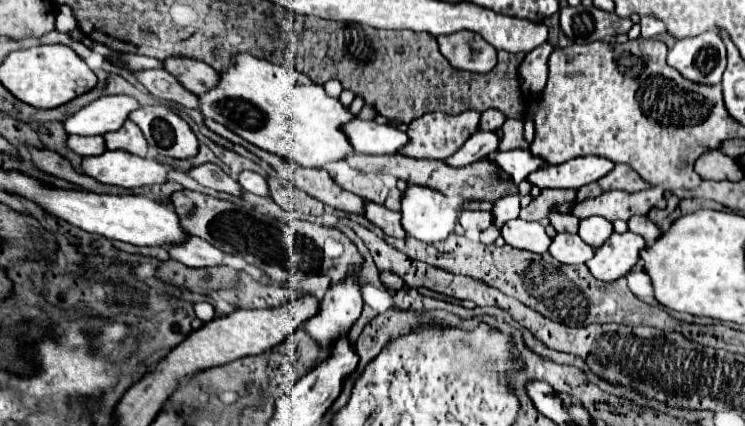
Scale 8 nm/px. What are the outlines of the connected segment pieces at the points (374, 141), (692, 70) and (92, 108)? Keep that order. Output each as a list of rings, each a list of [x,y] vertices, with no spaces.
[[[354,119],[344,125],[344,133],[352,141],[354,151],[364,155],[390,155],[408,145],[406,131],[400,131],[390,123]]]
[[[716,31],[700,33],[696,37],[684,37],[674,43],[668,53],[668,65],[676,67],[686,79],[694,83],[720,83],[722,73],[726,69],[726,47]]]
[[[104,95],[64,121],[64,129],[72,135],[104,135],[120,129],[128,113],[138,109],[138,101],[128,95]]]

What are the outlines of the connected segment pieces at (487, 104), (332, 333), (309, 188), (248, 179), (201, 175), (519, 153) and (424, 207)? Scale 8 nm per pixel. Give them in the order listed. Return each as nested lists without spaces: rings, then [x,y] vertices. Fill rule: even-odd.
[[[296,17],[296,19],[292,19],[292,25],[294,25],[294,33],[298,35],[298,41],[296,41],[296,55],[294,55],[294,67],[298,69],[298,71],[302,71],[302,73],[306,73],[314,83],[318,83],[318,85],[322,85],[322,83],[326,83],[328,79],[338,79],[340,83],[342,83],[342,87],[344,89],[350,89],[352,93],[356,93],[356,95],[362,95],[364,97],[364,101],[366,103],[370,103],[370,105],[374,105],[376,107],[376,111],[382,115],[382,117],[386,117],[386,119],[402,119],[404,123],[410,123],[410,121],[414,121],[414,119],[418,119],[418,117],[422,117],[424,113],[432,113],[432,111],[444,111],[444,113],[448,113],[448,115],[458,115],[458,113],[462,113],[464,109],[476,109],[476,111],[486,111],[486,109],[490,109],[490,107],[494,107],[494,109],[500,109],[506,117],[516,117],[516,119],[520,119],[522,117],[522,113],[524,113],[524,97],[522,97],[522,91],[520,91],[520,85],[518,85],[518,67],[520,67],[520,63],[522,63],[522,59],[524,59],[524,55],[526,53],[508,53],[508,51],[498,51],[498,63],[496,63],[496,67],[490,71],[490,73],[468,73],[468,71],[460,71],[460,69],[456,69],[456,67],[452,67],[442,55],[440,55],[440,51],[438,51],[438,43],[436,43],[436,39],[432,37],[432,35],[428,35],[428,33],[408,33],[408,31],[380,31],[380,29],[372,29],[372,27],[366,27],[366,25],[358,25],[358,23],[338,23],[338,21],[326,21],[326,19],[318,19],[318,17]]]
[[[348,277],[344,281],[336,281],[330,285],[330,289],[326,291],[326,295],[320,299],[320,313],[316,313],[316,317],[310,317],[308,321],[304,321],[302,329],[306,335],[310,335],[312,341],[316,341],[320,345],[320,361],[324,357],[328,357],[328,353],[332,351],[332,345],[336,343],[336,339],[346,337],[352,329],[352,325],[356,323],[356,319],[362,313],[362,295],[360,295],[360,285],[356,277]]]
[[[206,121],[206,123],[210,125],[210,129],[212,129],[214,133],[218,133],[218,135],[226,137],[226,139],[228,139],[228,141],[232,141],[232,143],[238,143],[238,145],[242,145],[242,147],[250,149],[254,155],[258,155],[258,157],[260,157],[260,159],[264,159],[270,167],[274,167],[274,171],[276,171],[282,179],[286,179],[286,181],[294,183],[298,189],[306,191],[306,193],[308,193],[308,195],[312,195],[314,199],[318,199],[318,201],[322,201],[322,203],[326,203],[326,205],[330,205],[330,207],[336,207],[336,209],[348,211],[348,213],[362,213],[362,197],[358,197],[358,195],[348,193],[346,189],[342,189],[342,187],[340,187],[340,185],[338,185],[332,177],[330,177],[330,173],[328,173],[326,169],[308,169],[308,167],[300,167],[300,165],[296,165],[296,163],[286,161],[284,157],[278,157],[278,155],[274,155],[274,153],[268,153],[268,151],[258,149],[256,145],[252,145],[252,143],[244,141],[240,135],[232,133],[228,127],[224,127],[224,125],[216,123],[216,121]]]
[[[242,171],[240,177],[238,177],[238,183],[250,191],[250,193],[256,193],[256,195],[268,195],[268,183],[266,179],[256,173],[256,171]]]
[[[204,163],[204,165],[194,165],[188,169],[188,175],[196,179],[204,187],[212,187],[216,191],[226,191],[230,195],[240,195],[240,185],[228,177],[218,165],[214,163]]]
[[[514,149],[514,151],[494,151],[488,155],[488,159],[496,161],[508,175],[514,177],[516,183],[520,183],[528,173],[542,169],[544,161],[540,157],[532,157],[532,151],[528,149]]]
[[[408,185],[400,205],[406,235],[428,243],[446,239],[458,219],[448,197],[424,185]]]

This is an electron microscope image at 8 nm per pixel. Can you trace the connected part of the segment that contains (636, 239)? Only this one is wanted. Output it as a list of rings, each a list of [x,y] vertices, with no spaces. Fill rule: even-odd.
[[[632,231],[614,233],[604,245],[600,245],[600,249],[594,251],[594,257],[586,265],[596,279],[614,281],[634,267],[644,243],[646,241]]]

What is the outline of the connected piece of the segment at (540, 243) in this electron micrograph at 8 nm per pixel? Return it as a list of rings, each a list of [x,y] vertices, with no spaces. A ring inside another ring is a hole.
[[[520,217],[510,219],[500,227],[504,241],[518,249],[528,249],[534,253],[546,253],[552,239],[546,235],[544,227],[538,221],[524,221]]]

